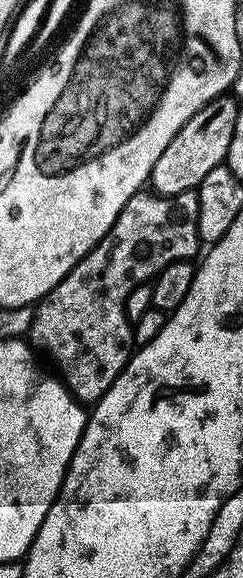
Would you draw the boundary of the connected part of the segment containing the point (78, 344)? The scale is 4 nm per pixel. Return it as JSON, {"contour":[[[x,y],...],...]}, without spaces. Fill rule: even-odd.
{"contour":[[[140,191],[131,196],[129,203],[125,203],[110,231],[71,268],[69,275],[57,283],[54,291],[38,302],[30,340],[40,341],[47,348],[48,355],[59,364],[58,372],[72,397],[83,403],[94,403],[105,395],[105,391],[109,391],[133,352],[133,325],[125,311],[130,292],[137,285],[150,282],[169,263],[192,260],[199,248],[198,192],[160,197],[151,191]]]}

